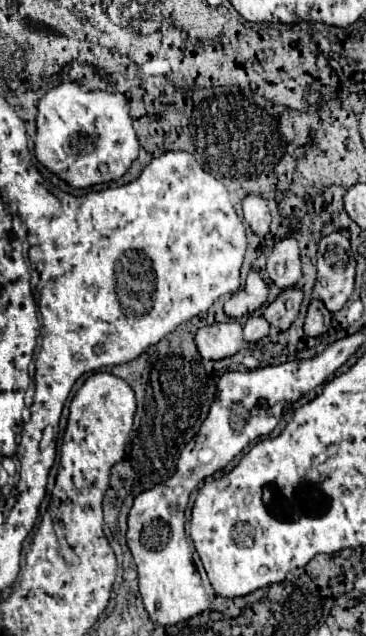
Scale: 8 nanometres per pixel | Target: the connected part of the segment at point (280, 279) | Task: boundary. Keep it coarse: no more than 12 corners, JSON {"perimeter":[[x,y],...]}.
{"perimeter":[[297,240],[275,242],[269,278],[283,290],[301,278]]}

